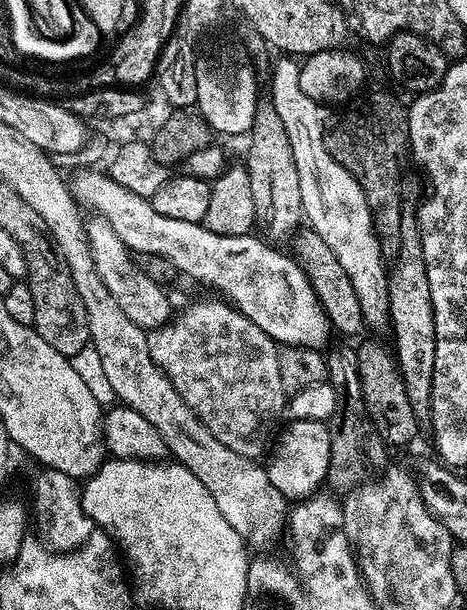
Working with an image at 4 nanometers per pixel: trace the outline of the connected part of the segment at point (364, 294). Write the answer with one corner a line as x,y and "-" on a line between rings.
281,55
278,58
273,65
271,104
286,125
287,137
290,139
291,151
294,153
295,167
298,168
299,188
302,191
304,220
308,228
323,235
323,243
327,243
327,247
335,251
335,259
343,263
343,271
347,271
347,279
351,279
351,285
355,287
355,293
359,295
359,305
365,316
366,326
370,330
386,328
389,325
389,273
386,258
381,252
381,240
378,239
373,226
373,212
369,210
365,193
359,187
359,183
327,151
325,125
320,115
317,114
318,102
313,101
311,95
307,95
307,91
303,91
303,87
300,86
300,64
289,55

